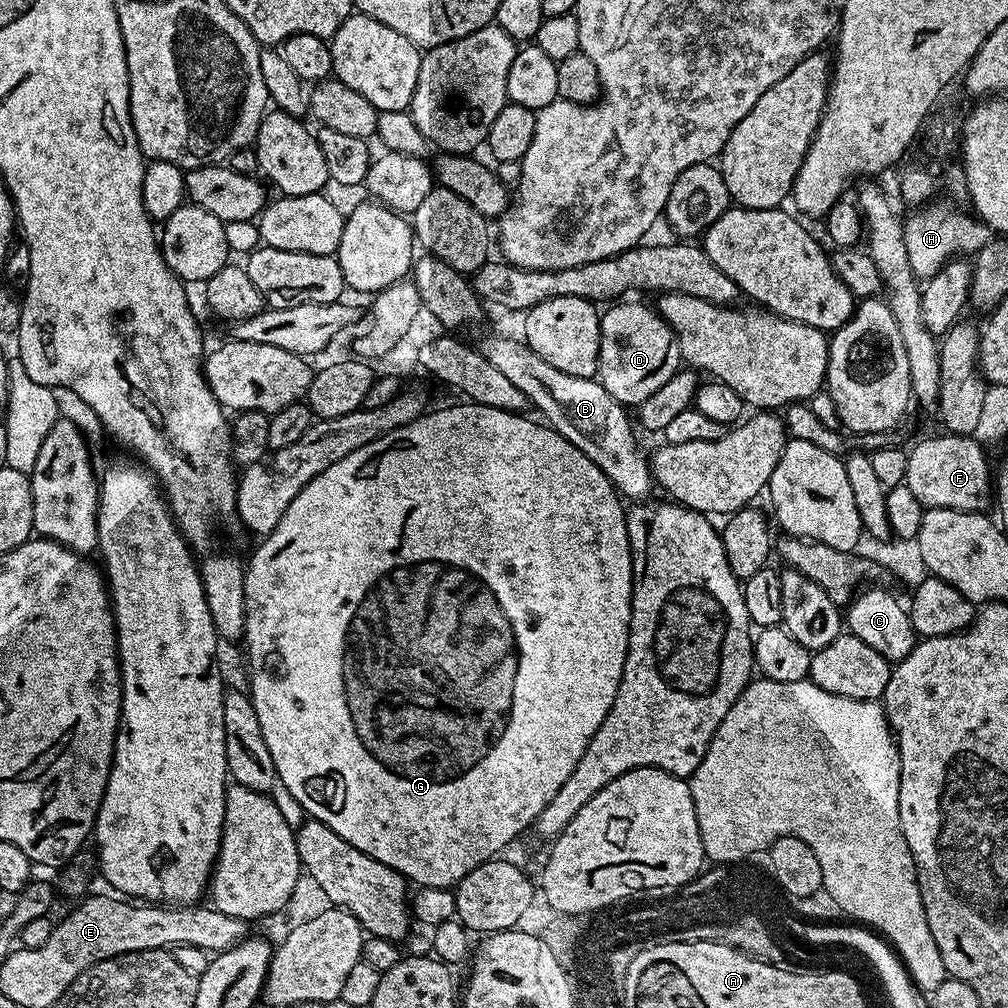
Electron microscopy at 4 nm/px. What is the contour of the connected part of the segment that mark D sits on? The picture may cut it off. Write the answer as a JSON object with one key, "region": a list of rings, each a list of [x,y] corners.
{"region":[[[616,302],[600,318],[600,385],[625,406],[639,406],[681,371],[680,344],[655,307]]]}

